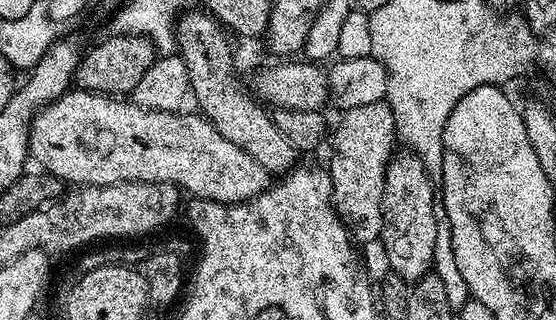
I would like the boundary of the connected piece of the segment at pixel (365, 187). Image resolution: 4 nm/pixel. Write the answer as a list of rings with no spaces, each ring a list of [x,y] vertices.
[[[387,100],[372,102],[372,103],[363,103],[361,106],[356,106],[353,109],[348,109],[345,112],[345,117],[341,119],[340,122],[336,125],[336,134],[331,134],[330,145],[332,141],[332,173],[330,169],[330,200],[337,213],[340,214],[345,225],[348,226],[349,234],[357,242],[360,241],[376,241],[380,236],[380,228],[384,225],[384,214],[382,212],[384,208],[384,184],[386,183],[386,171],[388,170],[388,162],[392,160],[394,156],[394,150],[397,148],[395,145],[398,145],[398,138],[396,135],[396,124],[394,123],[394,115],[392,114],[392,107],[388,104]]]

